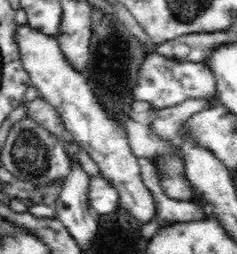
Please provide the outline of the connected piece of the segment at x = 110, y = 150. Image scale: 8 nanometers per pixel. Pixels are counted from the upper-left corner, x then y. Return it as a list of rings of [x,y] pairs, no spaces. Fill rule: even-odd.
[[[23,25],[19,32],[19,42],[20,48],[22,48],[24,68],[30,74],[30,84],[38,89],[40,96],[48,98],[59,110],[62,121],[68,128],[69,138],[78,142],[78,144],[82,144],[98,164],[100,174],[106,179],[112,180],[111,185],[117,189],[119,195],[119,205],[126,207],[130,214],[134,215],[141,223],[146,221],[153,214],[151,191],[145,186],[146,181],[142,180],[138,158],[129,148],[124,127],[117,125],[113,119],[109,119],[109,115],[106,115],[104,110],[100,108],[92,90],[86,86],[83,75],[66,61],[54,36],[45,35],[40,31],[31,29],[28,25]]]

